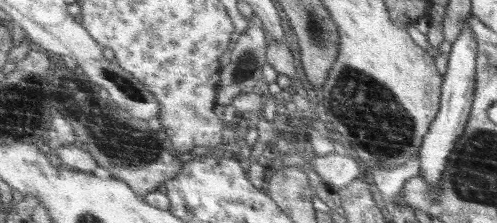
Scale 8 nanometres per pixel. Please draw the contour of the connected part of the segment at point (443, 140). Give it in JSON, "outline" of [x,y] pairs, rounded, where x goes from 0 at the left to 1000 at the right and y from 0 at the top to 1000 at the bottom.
{"outline":[[[932,108],[928,157],[907,197],[905,251],[895,332],[895,377],[889,390],[887,498],[873,538],[865,596],[855,610],[843,682],[845,771],[843,789],[865,839],[879,834],[895,771],[903,700],[918,655],[918,637],[936,592],[936,561],[950,511],[952,439],[960,386],[960,166],[950,126]]]}

